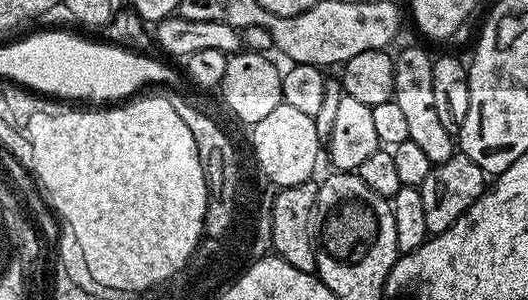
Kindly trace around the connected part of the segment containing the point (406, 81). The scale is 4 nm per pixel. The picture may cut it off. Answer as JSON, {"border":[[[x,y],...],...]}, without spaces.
{"border":[[[403,48],[394,57],[393,70],[393,99],[398,108],[405,114],[409,129],[409,140],[417,142],[425,154],[429,154],[432,166],[445,162],[449,157],[456,155],[457,140],[452,132],[445,130],[437,114],[435,95],[433,94],[433,66],[435,60],[423,48]]]}

